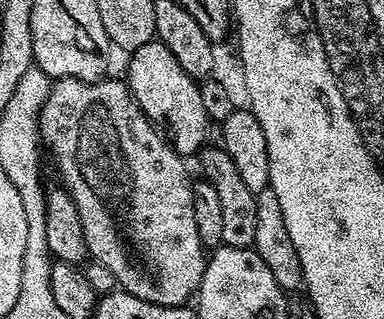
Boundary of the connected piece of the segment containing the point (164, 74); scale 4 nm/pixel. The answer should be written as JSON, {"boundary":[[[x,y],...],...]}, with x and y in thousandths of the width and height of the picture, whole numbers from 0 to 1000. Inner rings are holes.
{"boundary":[[[409,122],[375,135],[375,147],[354,147],[331,191],[339,194],[328,204],[323,251],[352,323],[375,348],[380,370],[419,408],[466,486],[484,498],[503,495],[539,451],[542,370],[531,323],[521,313],[518,257],[495,241],[469,197],[458,197],[448,160],[438,160],[438,147]]]}

